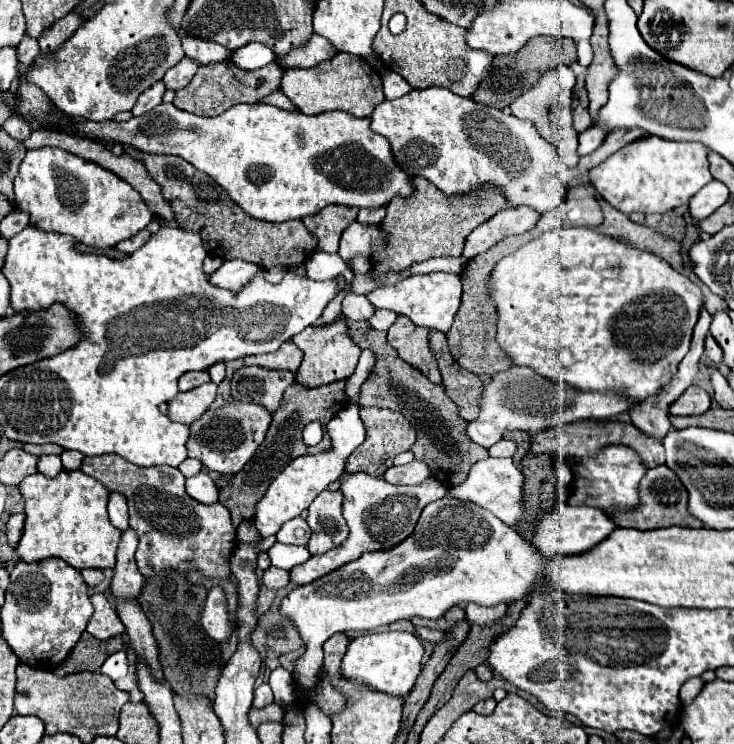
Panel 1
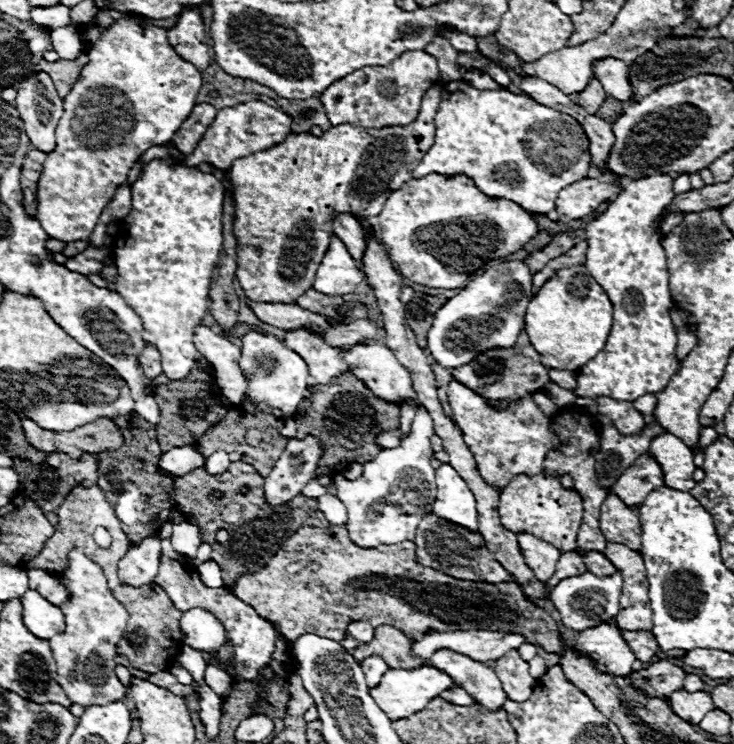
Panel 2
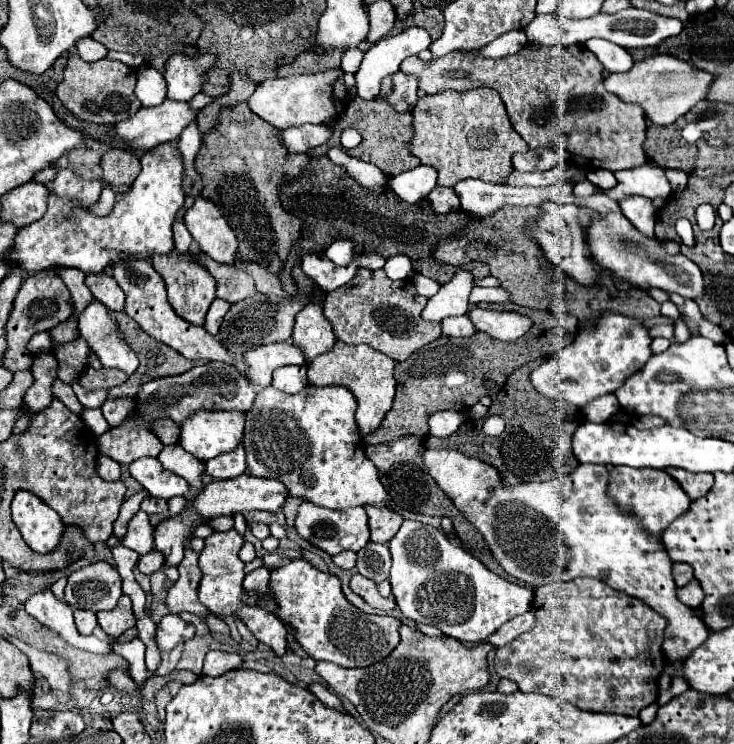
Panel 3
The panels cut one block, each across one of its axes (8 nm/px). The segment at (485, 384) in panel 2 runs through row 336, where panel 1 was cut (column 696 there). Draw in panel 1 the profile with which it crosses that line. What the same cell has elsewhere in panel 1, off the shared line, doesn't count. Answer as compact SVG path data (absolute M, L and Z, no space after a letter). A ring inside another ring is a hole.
M656 466L646 472L640 482L640 504L616 516L610 516L620 528L636 528L636 530L654 530L654 528L668 528L668 526L688 526L688 528L704 528L698 518L692 518L688 512L688 492L680 478L668 466Z

